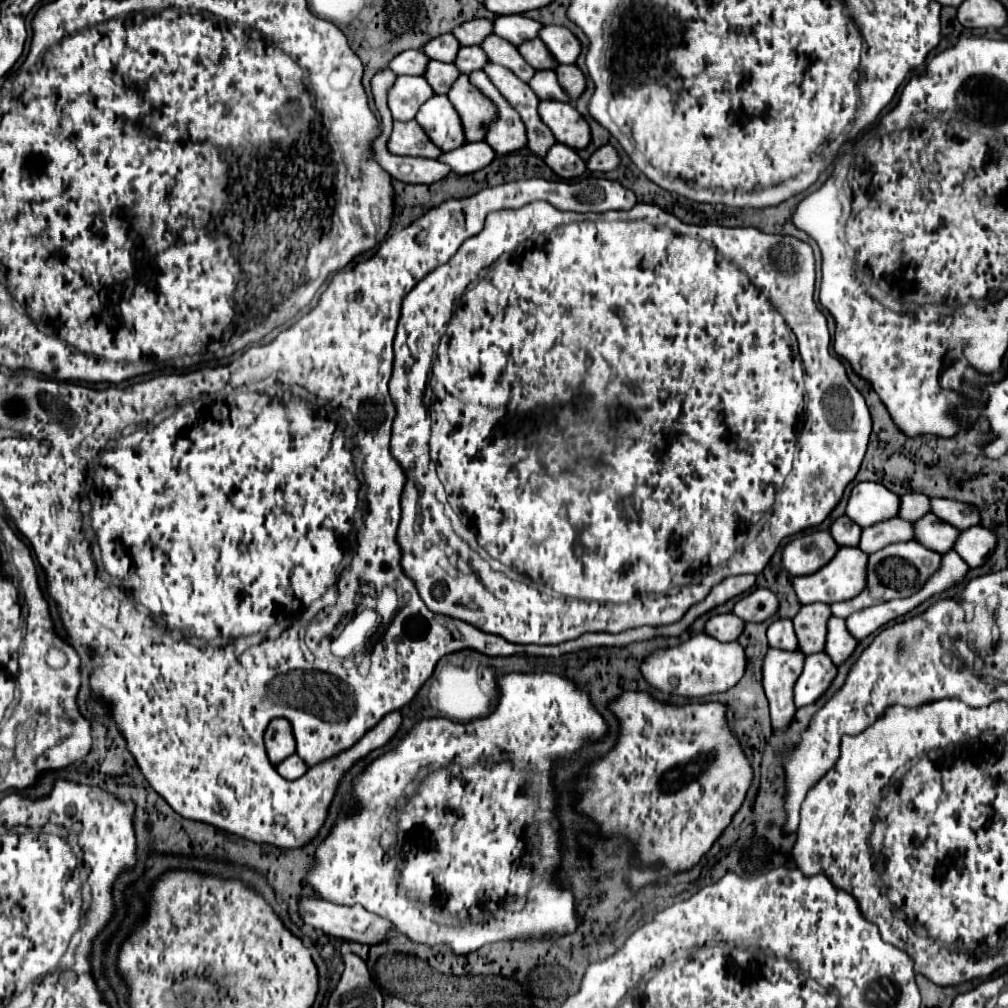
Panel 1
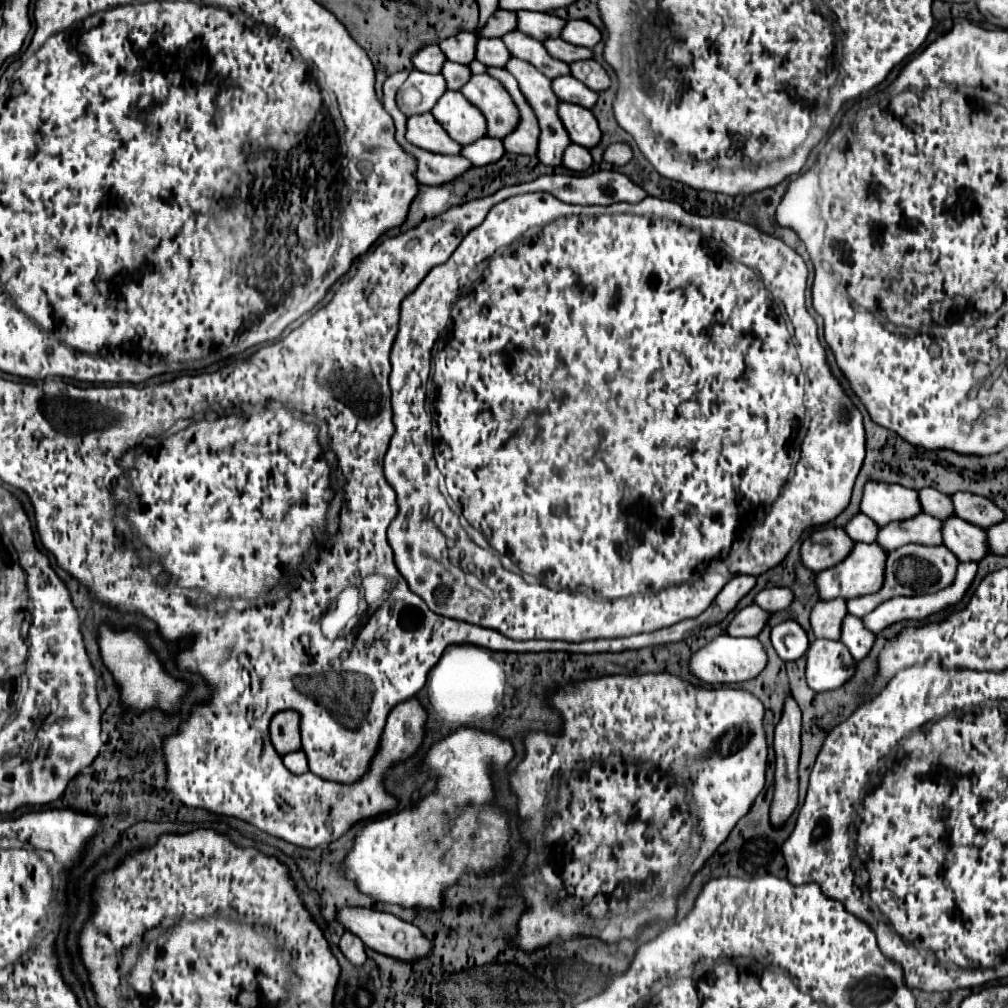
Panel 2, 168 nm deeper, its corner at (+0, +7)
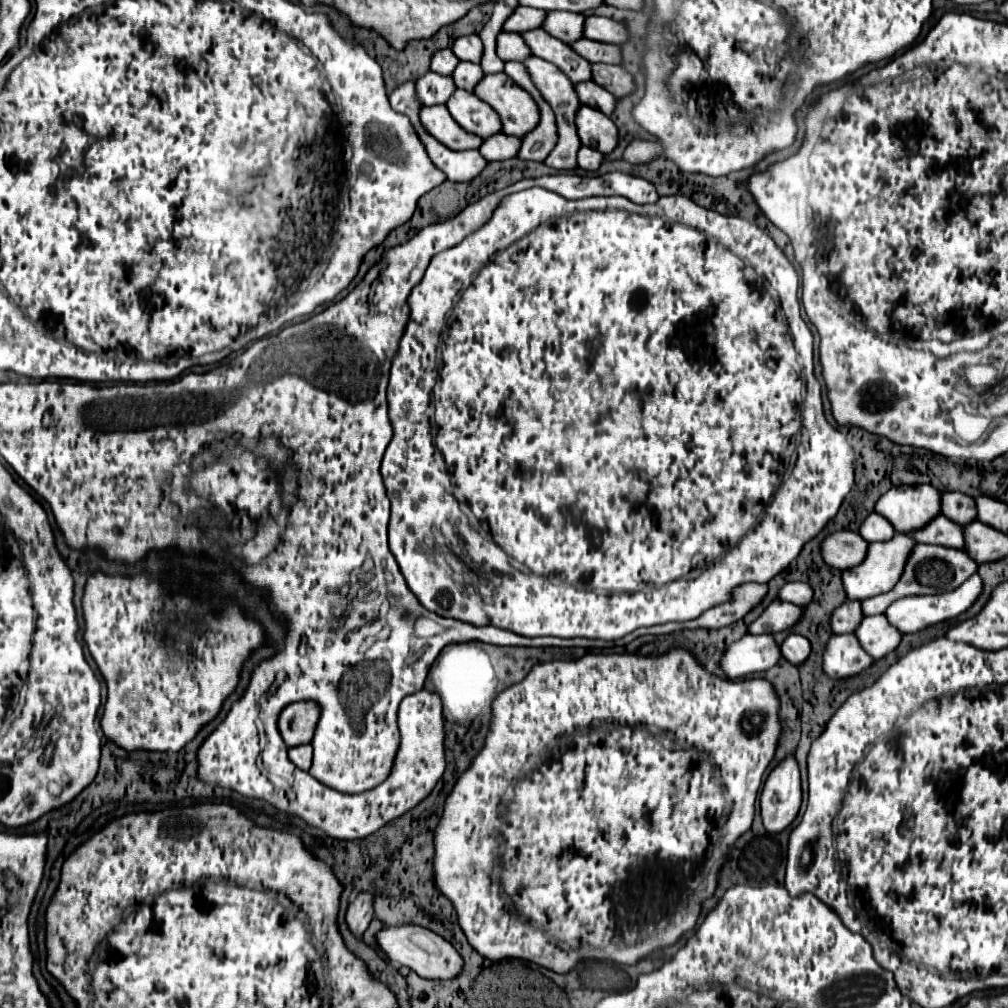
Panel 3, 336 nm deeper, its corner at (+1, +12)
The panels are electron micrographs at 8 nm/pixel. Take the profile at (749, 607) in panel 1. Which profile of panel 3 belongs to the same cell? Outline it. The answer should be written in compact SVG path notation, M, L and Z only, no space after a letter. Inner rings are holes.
M787 582L779 590L779 598L797 606L805 606L805 602L811 600L811 586L807 586L805 582Z

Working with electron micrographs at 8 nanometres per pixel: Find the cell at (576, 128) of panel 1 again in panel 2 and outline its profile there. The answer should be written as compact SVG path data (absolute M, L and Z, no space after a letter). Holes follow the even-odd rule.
M560 103L558 115L570 133L572 143L588 147L588 149L592 149L600 143L602 131L590 109L584 109L584 107L572 105L572 103Z

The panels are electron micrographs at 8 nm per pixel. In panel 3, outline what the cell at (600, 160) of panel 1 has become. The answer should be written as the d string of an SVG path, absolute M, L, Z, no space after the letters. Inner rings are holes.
M631 140L629 146L623 150L623 160L631 164L643 164L661 156L659 142L645 142L645 140Z

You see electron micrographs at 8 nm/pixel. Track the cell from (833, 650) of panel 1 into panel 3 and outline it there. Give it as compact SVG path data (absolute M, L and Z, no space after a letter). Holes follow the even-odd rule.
M865 616L857 630L855 636L859 638L859 644L867 654L871 654L873 660L879 660L887 656L891 650L899 646L901 634L893 630L893 626L887 622L887 618L881 616Z

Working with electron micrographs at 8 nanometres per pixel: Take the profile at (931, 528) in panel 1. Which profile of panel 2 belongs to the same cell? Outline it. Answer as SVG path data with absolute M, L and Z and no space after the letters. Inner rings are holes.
M950 517L944 521L942 527L944 545L960 559L960 561L980 561L984 559L988 551L988 539L984 535L984 529L960 519Z

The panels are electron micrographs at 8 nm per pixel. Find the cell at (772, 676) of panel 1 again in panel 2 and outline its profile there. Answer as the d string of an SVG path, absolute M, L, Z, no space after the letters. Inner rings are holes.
M792 697L786 699L784 705L784 715L780 723L776 725L774 733L774 751L776 751L776 779L774 779L774 799L770 805L770 823L774 827L782 827L786 819L794 813L798 805L798 759L800 759L800 731L802 731L802 721L800 721L800 709Z

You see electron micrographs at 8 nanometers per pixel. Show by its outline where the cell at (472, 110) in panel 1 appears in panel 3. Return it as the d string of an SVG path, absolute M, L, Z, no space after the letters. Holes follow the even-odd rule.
M503 72L485 74L473 94L499 114L503 134L521 138L527 130L535 128L535 122L539 122L535 100L525 90L519 90L519 86L515 86L515 82L511 82Z

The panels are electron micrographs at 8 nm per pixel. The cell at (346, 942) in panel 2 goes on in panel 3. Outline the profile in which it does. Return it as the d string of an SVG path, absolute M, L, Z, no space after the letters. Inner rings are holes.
M359 894L347 908L347 926L353 932L355 938L361 938L367 930L369 922L373 918L373 906L371 906L371 894Z

